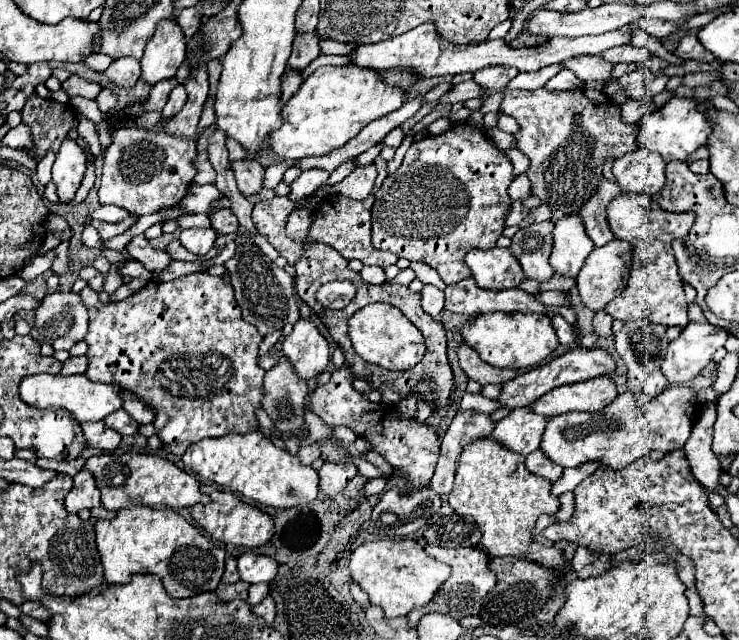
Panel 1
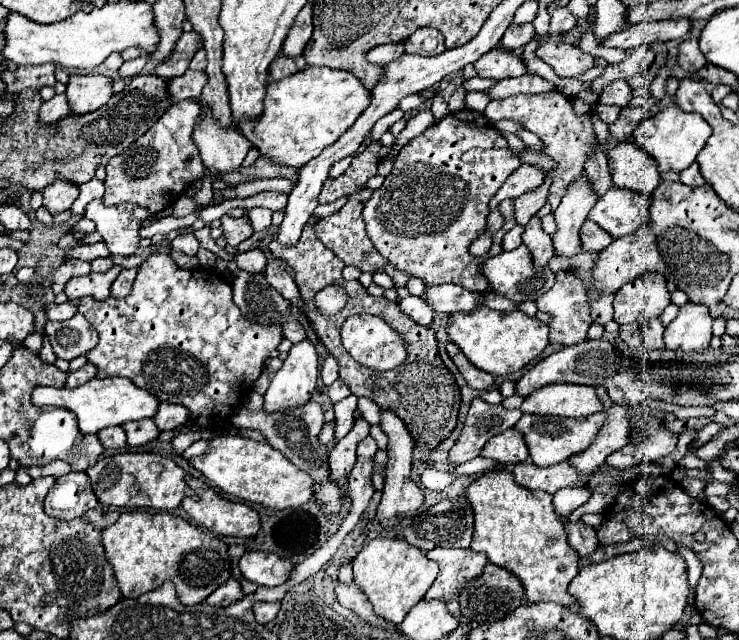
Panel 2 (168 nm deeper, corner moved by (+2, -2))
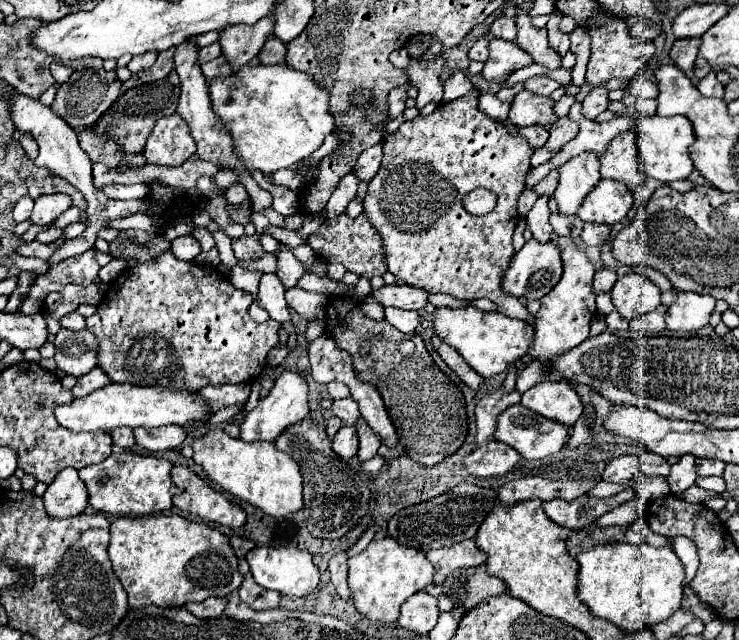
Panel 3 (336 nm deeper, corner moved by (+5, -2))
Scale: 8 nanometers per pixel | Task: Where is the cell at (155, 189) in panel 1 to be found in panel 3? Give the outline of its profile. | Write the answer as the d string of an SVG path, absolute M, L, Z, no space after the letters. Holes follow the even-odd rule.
M177 114L157 120L143 150L147 162L157 166L181 166L193 154L195 140L185 120Z

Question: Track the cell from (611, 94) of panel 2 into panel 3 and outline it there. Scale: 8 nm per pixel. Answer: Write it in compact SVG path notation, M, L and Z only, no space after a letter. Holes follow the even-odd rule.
M593 88L585 100L583 100L583 108L581 108L581 114L589 120L595 120L609 104L609 98L607 98L607 90L605 88Z

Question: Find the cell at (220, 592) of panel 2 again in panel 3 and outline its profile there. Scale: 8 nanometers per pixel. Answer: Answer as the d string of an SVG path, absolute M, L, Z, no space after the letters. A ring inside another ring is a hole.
M209 598L205 602L187 602L183 608L187 608L193 616L201 618L201 620L207 620L207 618L219 618L223 614L223 608L227 606L229 600L221 600L221 598Z

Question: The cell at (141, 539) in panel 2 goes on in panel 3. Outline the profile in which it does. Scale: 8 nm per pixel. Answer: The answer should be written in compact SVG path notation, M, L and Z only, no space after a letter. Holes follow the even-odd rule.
M157 514L143 518L117 518L111 524L111 542L109 542L109 560L113 572L121 580L129 608L143 606L161 606L161 608L179 608L185 602L203 602L211 596L227 598L241 588L243 576L237 568L237 556L223 532L207 526L205 522L193 522L177 514Z

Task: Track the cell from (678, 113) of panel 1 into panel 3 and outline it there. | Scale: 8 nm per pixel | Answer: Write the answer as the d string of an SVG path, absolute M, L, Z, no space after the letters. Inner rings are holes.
M671 116L671 118L638 118L637 149L641 160L641 172L645 176L657 178L661 182L669 180L683 180L693 172L693 162L689 158L689 146L693 144L693 130L685 116Z

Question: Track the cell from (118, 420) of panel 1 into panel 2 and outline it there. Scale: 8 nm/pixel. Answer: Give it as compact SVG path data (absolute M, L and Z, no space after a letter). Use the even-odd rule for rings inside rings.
M150 418L122 424L122 428L124 428L126 436L128 436L128 444L130 446L142 446L142 444L154 440L158 436L158 432L160 432Z

